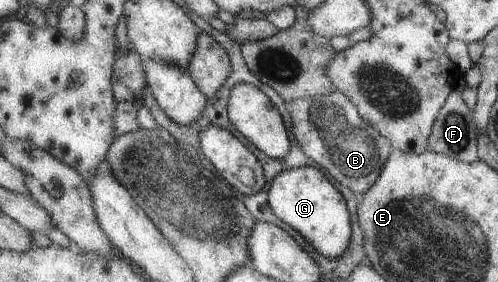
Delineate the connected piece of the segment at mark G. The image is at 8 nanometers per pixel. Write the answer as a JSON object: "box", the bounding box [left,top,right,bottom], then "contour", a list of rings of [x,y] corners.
{"box":[267,166,351,258],"contour":[[[288,166],[270,181],[267,204],[278,220],[298,232],[306,244],[312,245],[311,252],[316,251],[320,256],[334,258],[338,254],[342,256],[348,248],[351,226],[345,197],[325,172],[314,167]]]}

